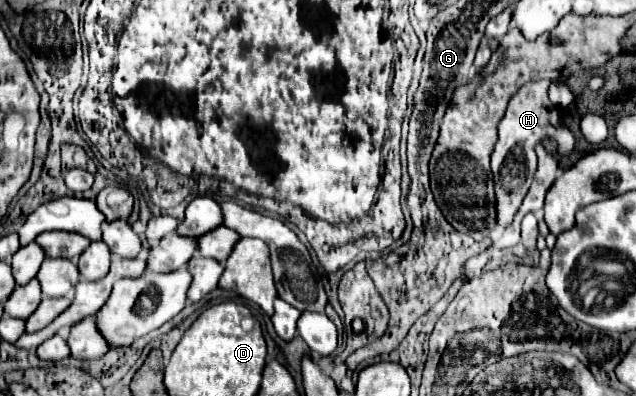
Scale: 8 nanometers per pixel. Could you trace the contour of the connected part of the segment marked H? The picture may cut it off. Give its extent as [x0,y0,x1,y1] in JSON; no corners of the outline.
[491,81,575,227]

